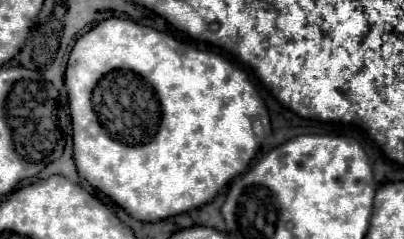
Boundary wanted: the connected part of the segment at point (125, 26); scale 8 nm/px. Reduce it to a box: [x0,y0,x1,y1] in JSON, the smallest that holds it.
[65,17,269,221]

